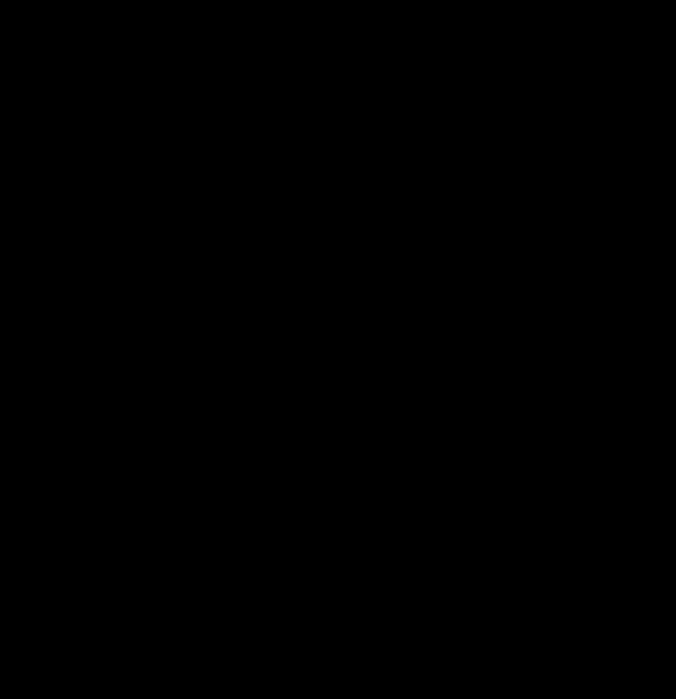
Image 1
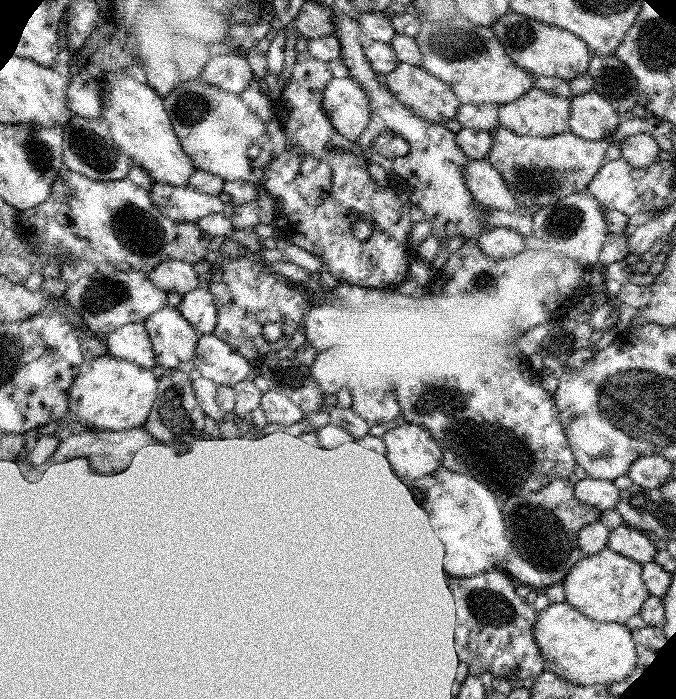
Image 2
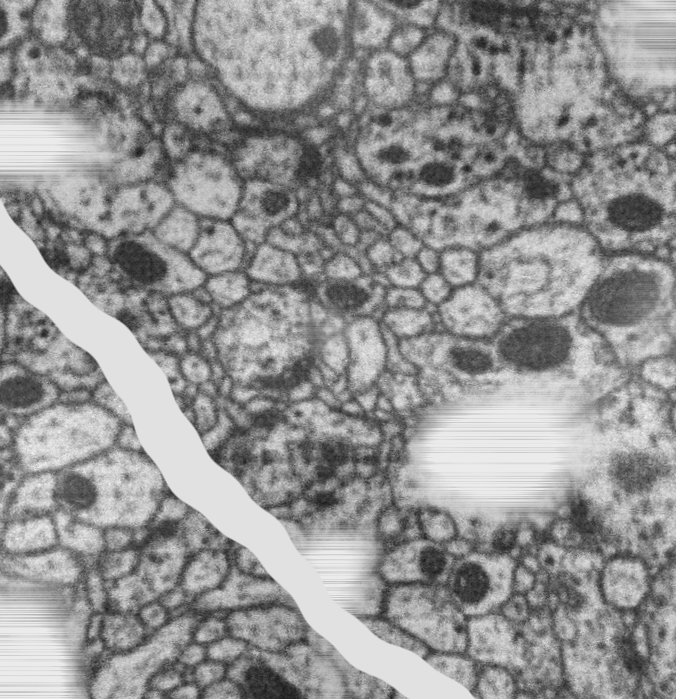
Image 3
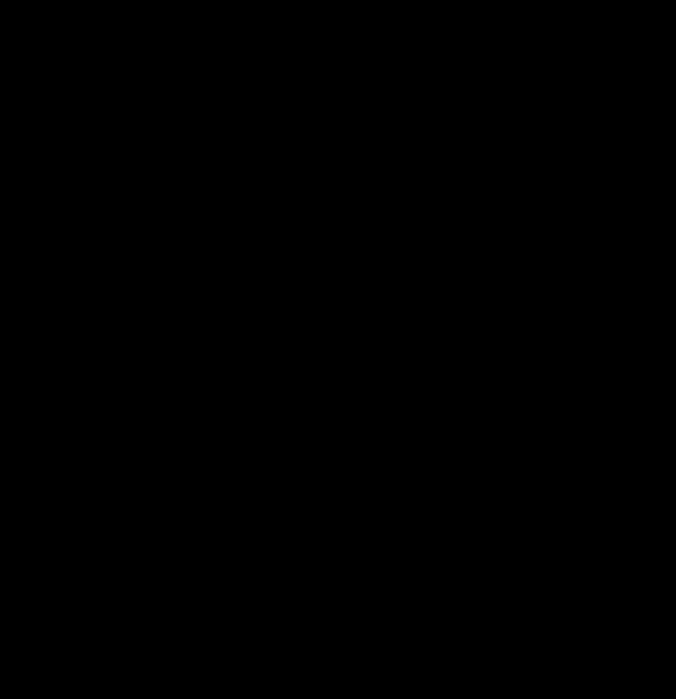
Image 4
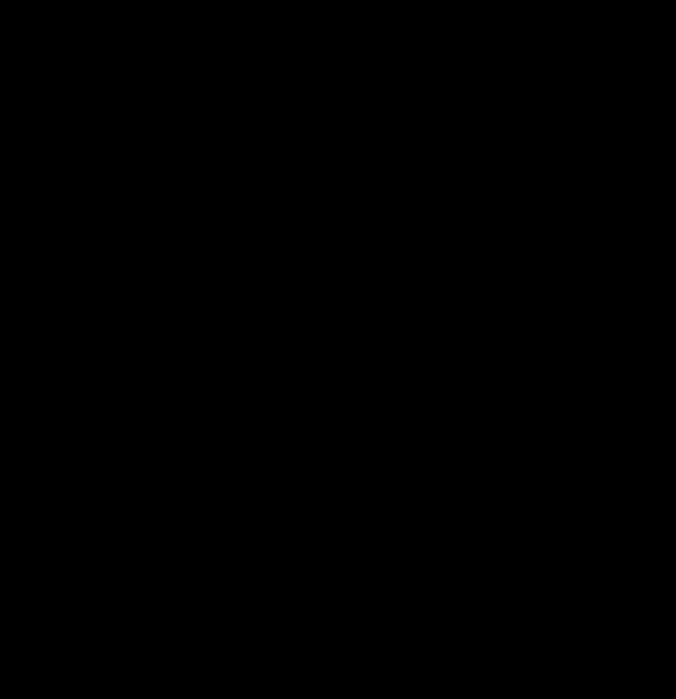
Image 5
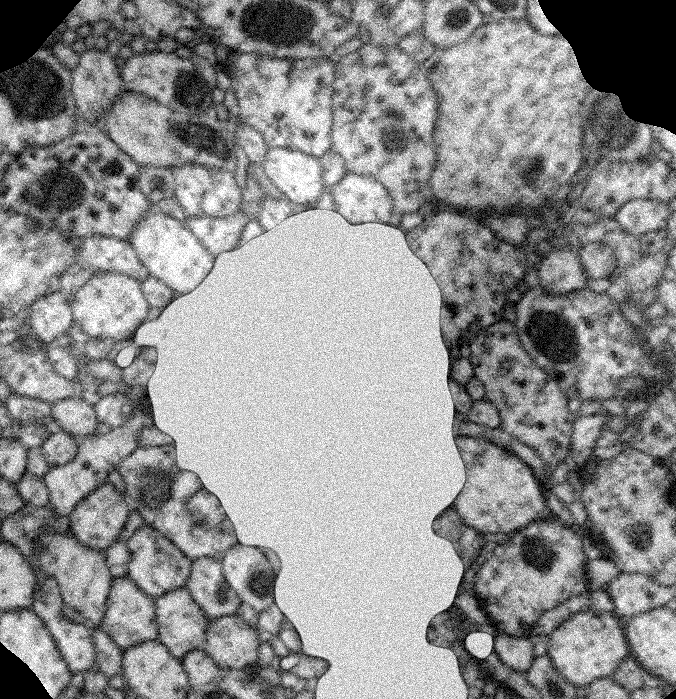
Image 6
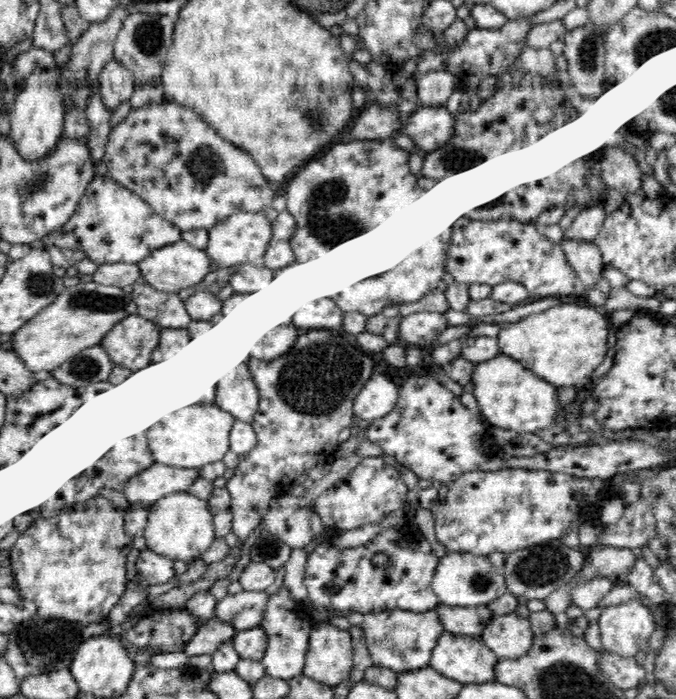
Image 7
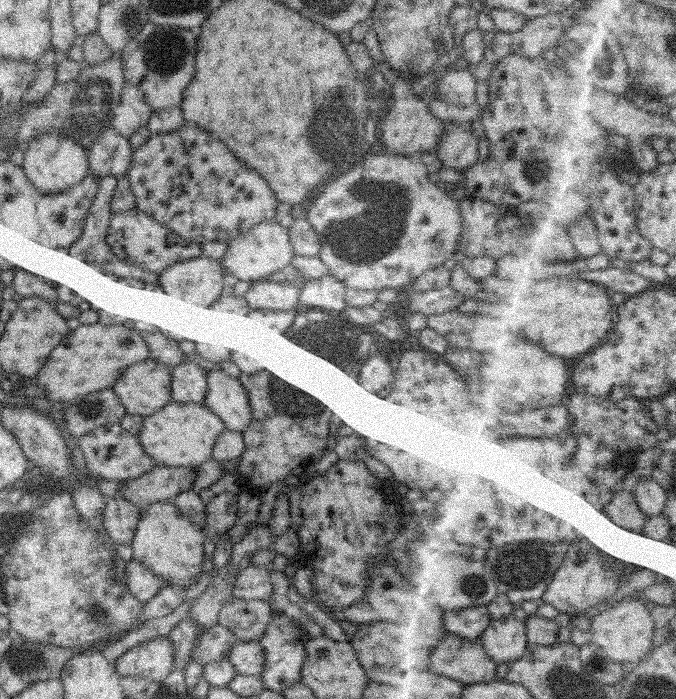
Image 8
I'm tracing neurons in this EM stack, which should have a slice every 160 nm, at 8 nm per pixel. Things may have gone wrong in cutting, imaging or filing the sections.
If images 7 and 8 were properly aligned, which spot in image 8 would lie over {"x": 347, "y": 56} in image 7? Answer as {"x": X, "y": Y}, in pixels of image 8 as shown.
{"x": 357, "y": 60}

